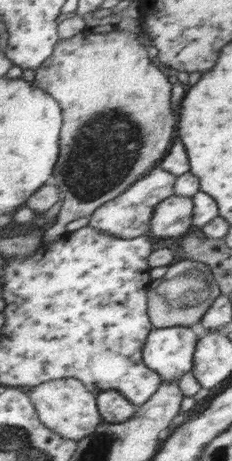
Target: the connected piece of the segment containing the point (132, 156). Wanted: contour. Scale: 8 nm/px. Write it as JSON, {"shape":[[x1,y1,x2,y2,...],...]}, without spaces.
{"shape":[[114,28,112,31,104,33,90,33,90,30,82,30,79,34,70,37,68,39,61,39,61,42,55,46,55,54,44,62,41,68,36,70,36,77,34,85,46,90,49,94,53,95,61,105,61,108,65,110,65,130,61,132,61,162,57,162,57,186,61,188,63,196,63,205,60,212,57,215,57,221,54,225,48,227,49,230,45,232,43,229,43,235,45,238,42,242,45,244,53,244,55,240,59,240,61,236,65,235,65,226,77,218,91,217,100,206,103,206,106,202,112,201,117,196,125,193,125,190,135,184,138,180,141,180,151,169,158,166,159,162,163,160,167,154,167,150,171,148,173,144,173,136,175,136,175,126,177,126,177,118,171,110,171,90,173,90,173,84,171,80,161,72,161,68,153,66,153,60,149,56,149,50,147,46,143,46,137,38,135,32,122,31,118,28]]}

